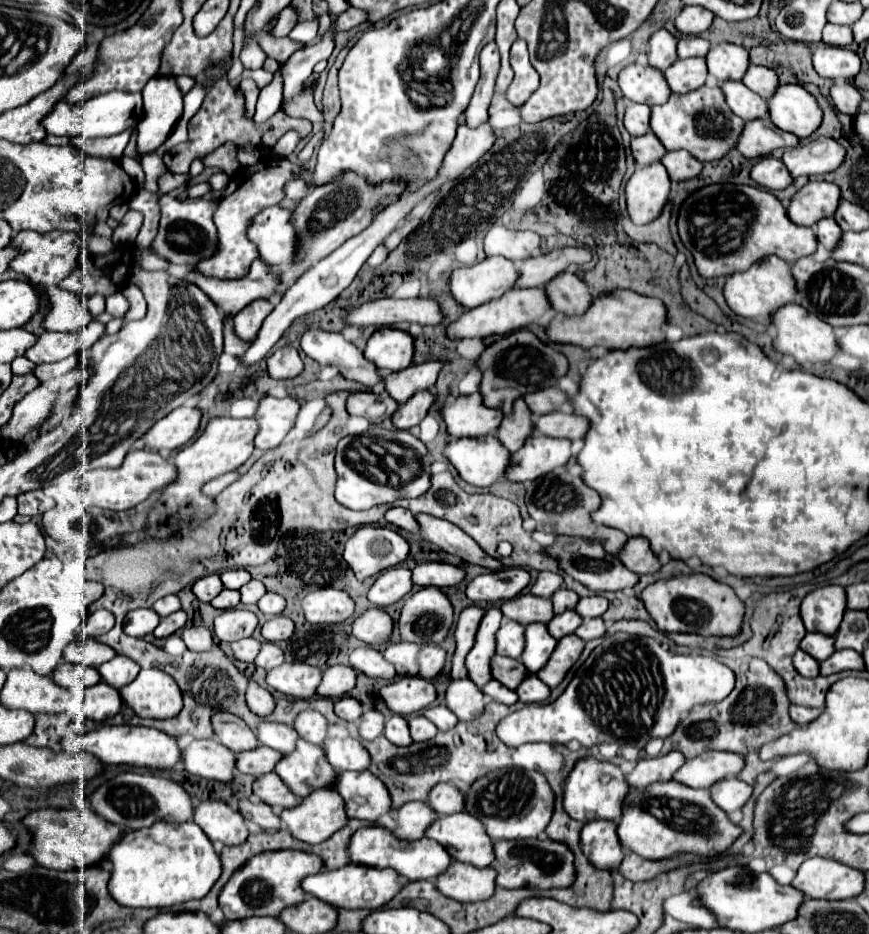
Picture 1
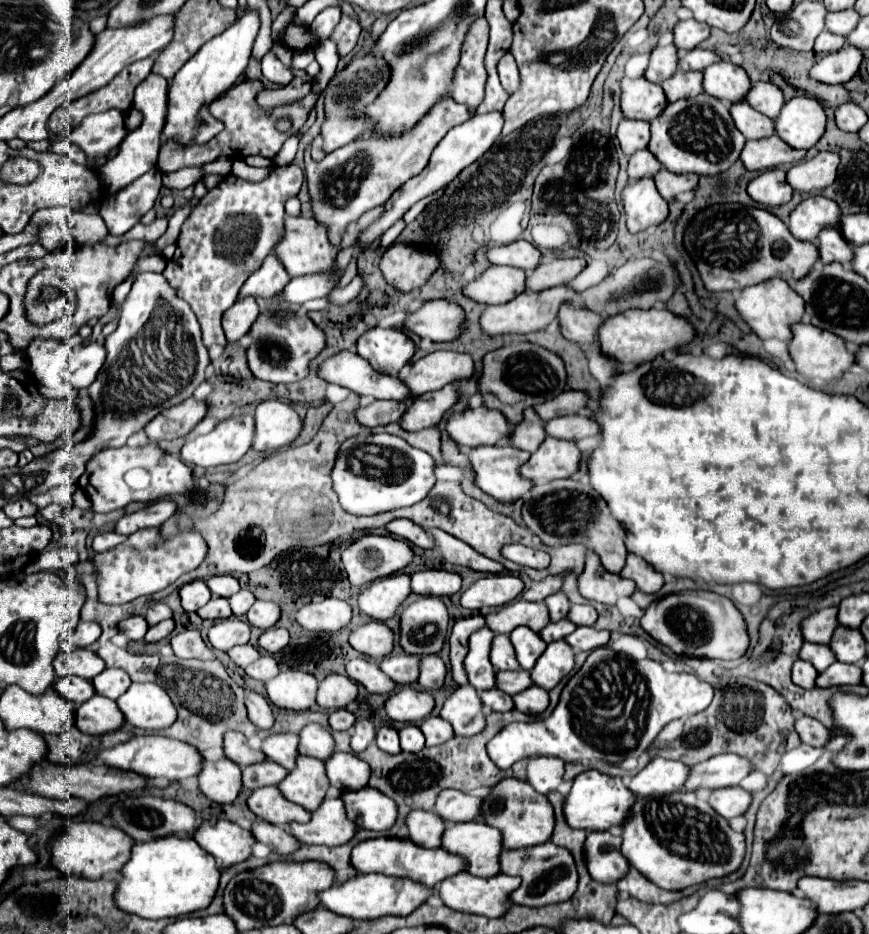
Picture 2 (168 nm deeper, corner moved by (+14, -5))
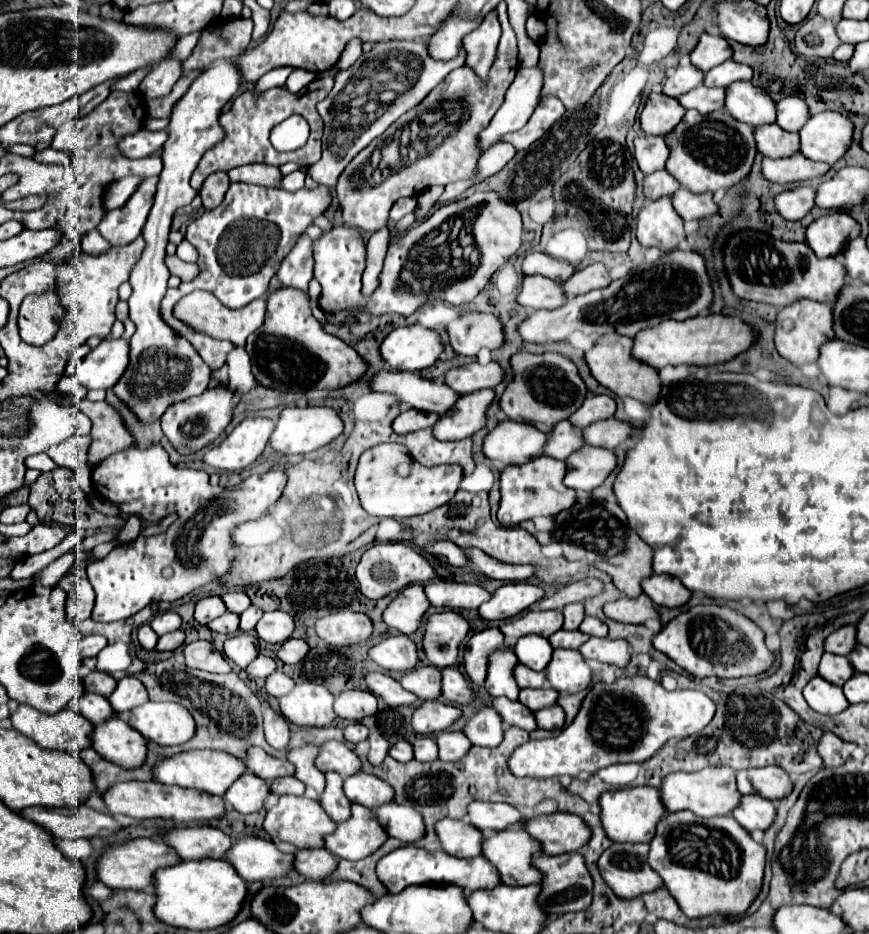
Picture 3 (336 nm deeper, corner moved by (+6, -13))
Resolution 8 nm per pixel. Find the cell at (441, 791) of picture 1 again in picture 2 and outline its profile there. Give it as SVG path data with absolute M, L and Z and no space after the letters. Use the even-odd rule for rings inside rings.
M444 790L438 800L434 812L440 814L446 822L470 822L480 816L482 798L468 796L460 790Z

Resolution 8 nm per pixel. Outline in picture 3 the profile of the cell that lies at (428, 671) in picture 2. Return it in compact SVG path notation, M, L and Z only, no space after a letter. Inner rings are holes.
M452 666L442 668L442 698L458 704L470 702L474 692L470 690L466 678Z

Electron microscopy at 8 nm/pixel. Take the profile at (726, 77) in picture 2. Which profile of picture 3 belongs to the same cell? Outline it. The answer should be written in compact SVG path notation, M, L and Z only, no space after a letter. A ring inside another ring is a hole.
M734 82L726 86L724 108L740 122L746 124L772 124L776 120L776 106L766 90L752 82Z

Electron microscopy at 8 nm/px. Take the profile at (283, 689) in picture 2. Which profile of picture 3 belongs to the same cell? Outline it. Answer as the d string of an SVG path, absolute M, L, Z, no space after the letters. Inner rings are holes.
M302 682L280 698L280 712L296 726L328 726L336 720L332 704L334 696L326 686Z

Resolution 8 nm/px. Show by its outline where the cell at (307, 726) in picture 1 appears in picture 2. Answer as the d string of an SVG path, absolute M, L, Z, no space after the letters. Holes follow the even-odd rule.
M308 724L300 732L300 754L302 756L314 756L320 760L328 760L336 752L336 742L332 734L320 726L320 724Z

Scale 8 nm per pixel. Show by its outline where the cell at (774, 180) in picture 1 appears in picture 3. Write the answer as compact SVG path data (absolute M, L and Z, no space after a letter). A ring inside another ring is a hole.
M804 184L780 192L774 198L776 212L786 220L802 220L814 206L814 188Z

